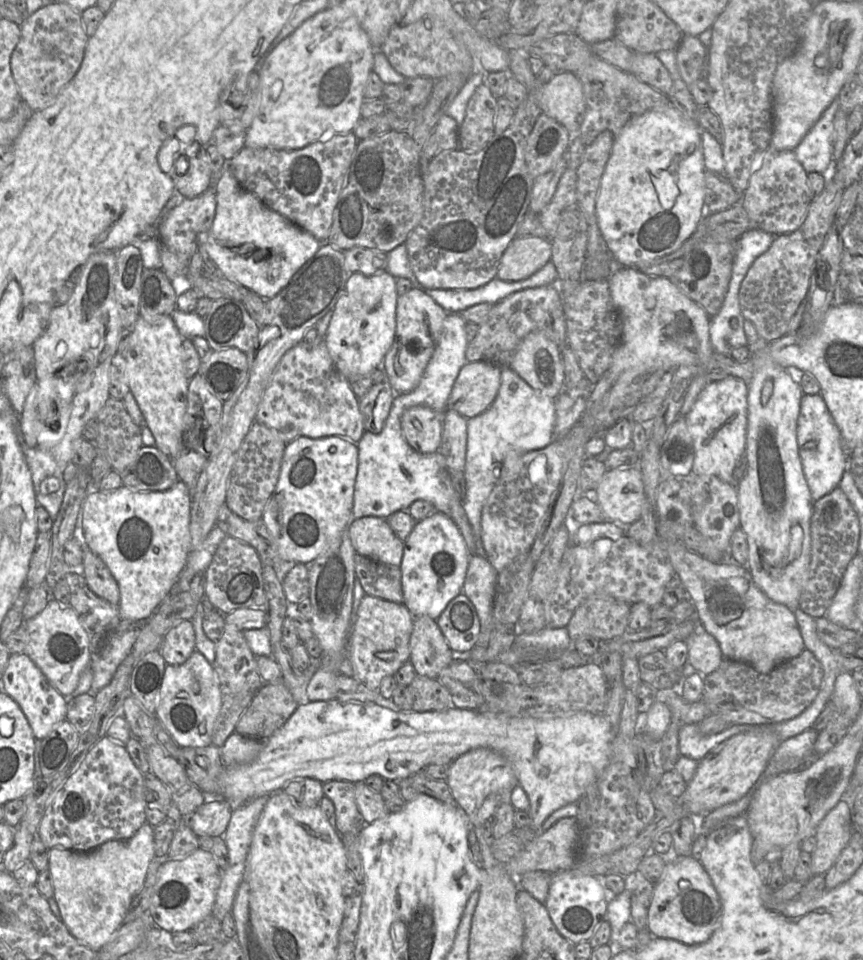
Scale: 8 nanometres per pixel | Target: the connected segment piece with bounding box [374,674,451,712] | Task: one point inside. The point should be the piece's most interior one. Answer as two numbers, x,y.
424,694

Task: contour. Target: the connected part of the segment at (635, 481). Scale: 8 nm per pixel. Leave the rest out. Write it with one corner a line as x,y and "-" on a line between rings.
638,468
607,470
596,490
583,495
599,505
607,521
623,527
641,516
646,501
642,473

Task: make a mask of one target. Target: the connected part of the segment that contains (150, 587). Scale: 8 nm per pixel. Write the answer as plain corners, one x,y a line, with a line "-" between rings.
178,480
166,491
139,491
122,485
110,491
90,491
82,505
82,525
88,548
107,565
120,590
119,621
146,621
176,586
192,551
190,510
192,495

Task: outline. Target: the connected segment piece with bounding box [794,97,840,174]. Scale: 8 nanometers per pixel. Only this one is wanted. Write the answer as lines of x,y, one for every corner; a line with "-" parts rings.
837,97
794,149
797,160
808,174
811,172
830,174
832,169
831,136
834,116
839,108

